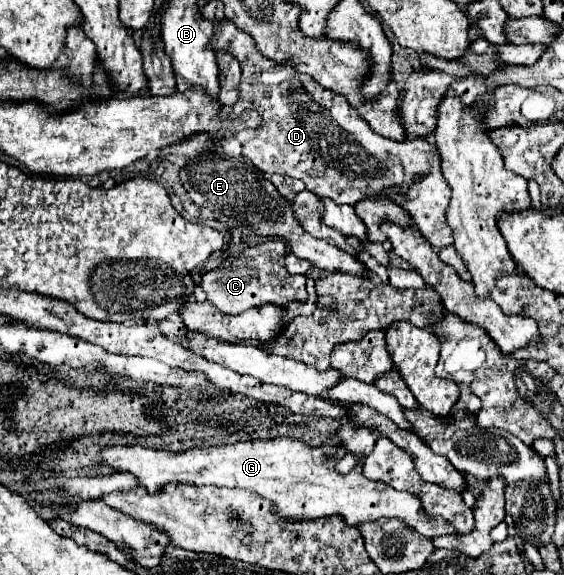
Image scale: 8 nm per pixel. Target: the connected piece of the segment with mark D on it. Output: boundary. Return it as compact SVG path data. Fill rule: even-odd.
M224 19L222 23L216 23L212 47L216 51L218 49L230 51L240 61L240 67L242 67L240 99L234 105L232 115L242 113L246 109L256 109L264 117L264 123L258 129L240 131L234 135L242 143L242 155L248 161L252 161L254 167L258 167L262 173L268 173L268 175L282 173L282 175L298 177L304 181L306 189L310 189L312 193L326 195L334 199L336 203L348 203L348 205L356 205L360 199L366 199L366 197L376 199L384 195L384 191L388 191L390 187L400 187L406 193L406 189L422 185L420 189L422 195L420 193L418 195L398 193L398 195L392 195L390 199L406 209L406 213L414 219L420 233L430 241L430 245L436 251L452 245L452 235L450 235L450 227L446 221L446 209L450 203L450 187L442 177L440 157L438 157L438 149L434 141L414 139L414 141L398 143L398 141L392 141L388 137L374 133L370 125L358 115L358 111L354 111L354 107L346 103L346 99L342 99L338 93L330 89L320 87L310 75L300 75L298 71L294 71L292 65L278 65L272 59L266 59L258 51L252 37L240 31L238 27L234 27L234 23L230 23L228 19Z

